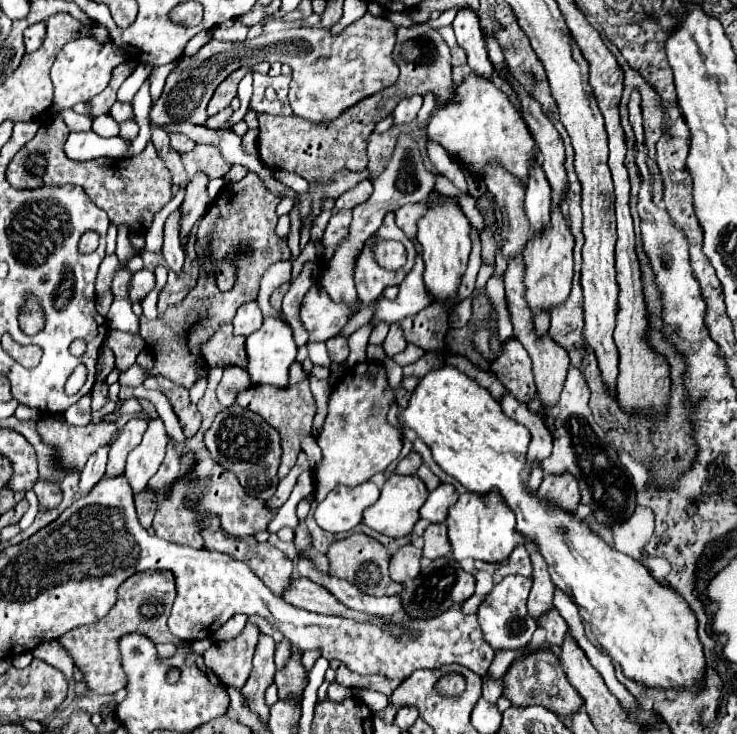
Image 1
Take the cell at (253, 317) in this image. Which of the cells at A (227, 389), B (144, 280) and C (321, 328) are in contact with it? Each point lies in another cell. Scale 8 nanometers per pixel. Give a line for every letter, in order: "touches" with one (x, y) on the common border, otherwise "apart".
A: apart
B: apart
C: apart

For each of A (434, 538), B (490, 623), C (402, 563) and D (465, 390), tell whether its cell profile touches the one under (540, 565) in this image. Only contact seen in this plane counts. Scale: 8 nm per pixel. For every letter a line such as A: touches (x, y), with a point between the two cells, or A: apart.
A: apart
B: touches (527, 601)
C: apart
D: touches (547, 567)

